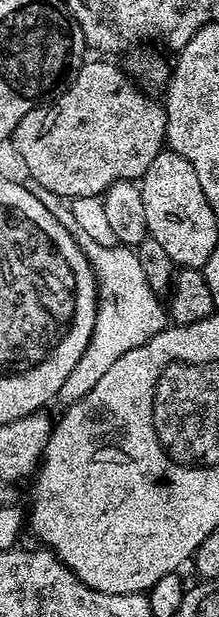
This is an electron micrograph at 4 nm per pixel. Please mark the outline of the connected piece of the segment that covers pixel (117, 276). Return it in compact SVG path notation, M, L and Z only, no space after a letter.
M72 221L66 223L67 231L77 240L81 252L89 260L89 264L95 273L95 285L99 291L99 303L97 304L97 316L93 324L93 336L81 356L77 360L77 368L69 372L69 380L61 384L59 398L64 403L70 404L81 400L105 372L109 372L112 364L117 364L125 352L133 352L141 344L145 344L154 334L159 334L169 325L168 311L159 304L160 295L155 294L145 280L144 269L138 260L136 251L130 246L116 244L105 246L93 240L80 225Z

